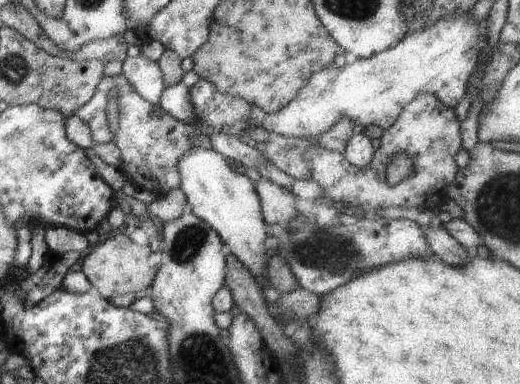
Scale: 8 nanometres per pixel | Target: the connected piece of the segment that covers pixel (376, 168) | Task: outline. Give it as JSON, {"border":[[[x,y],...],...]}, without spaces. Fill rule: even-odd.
{"border":[[[417,94],[412,102],[404,106],[393,125],[383,130],[379,148],[365,168],[353,166],[344,155],[323,146],[309,143],[303,151],[303,164],[309,170],[309,179],[316,182],[323,197],[333,202],[342,202],[359,207],[365,212],[377,212],[386,207],[421,207],[423,192],[425,200],[431,194],[439,194],[455,181],[458,167],[453,162],[455,152],[460,148],[460,120],[453,108],[445,106],[435,94]],[[405,152],[413,160],[413,174],[407,180],[392,185],[387,180],[387,165],[393,154]]]}

